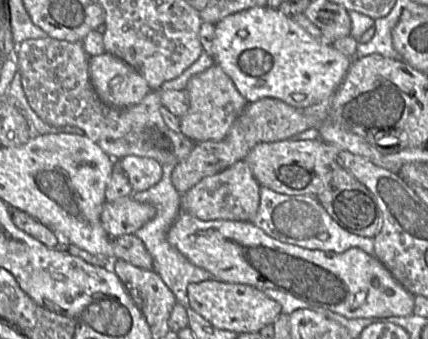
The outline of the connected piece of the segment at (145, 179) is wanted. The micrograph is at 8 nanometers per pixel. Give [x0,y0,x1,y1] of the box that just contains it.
[119,155,162,192]

